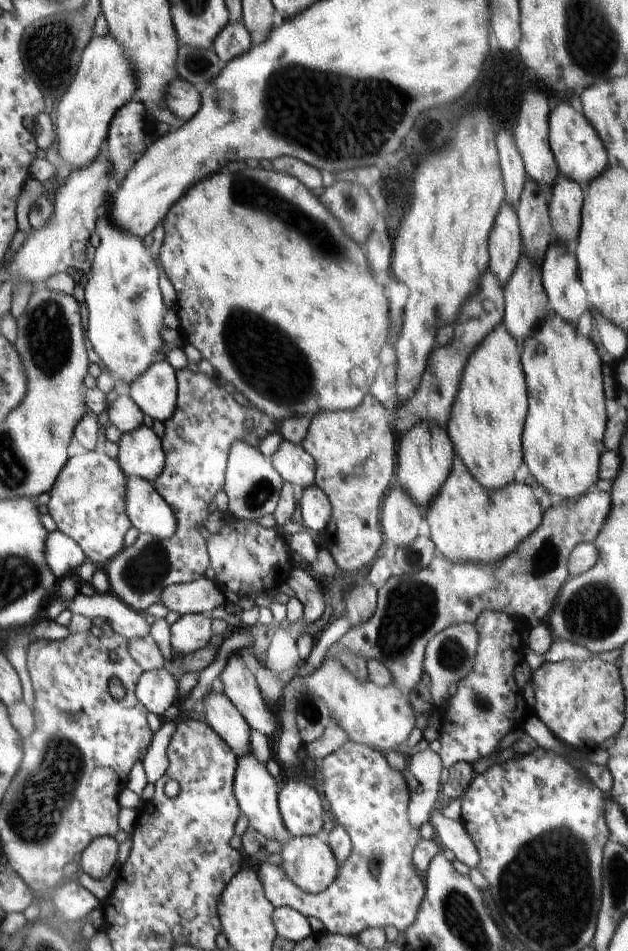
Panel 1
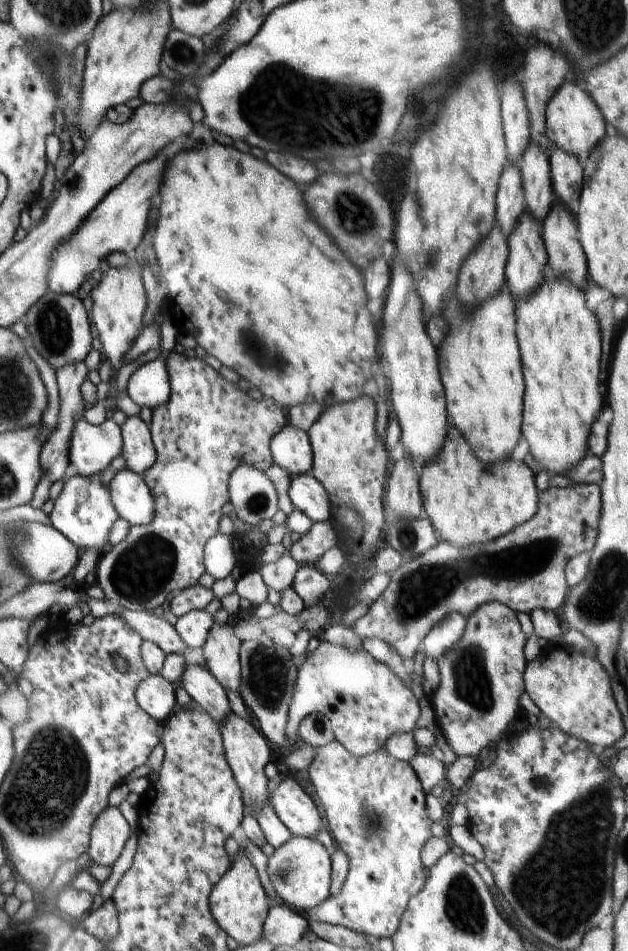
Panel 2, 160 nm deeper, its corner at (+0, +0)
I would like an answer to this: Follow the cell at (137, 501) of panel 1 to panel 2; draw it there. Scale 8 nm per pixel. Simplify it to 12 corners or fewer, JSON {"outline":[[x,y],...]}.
{"outline":[[124,469],[108,489],[118,516],[148,526],[156,504],[142,475]]}

